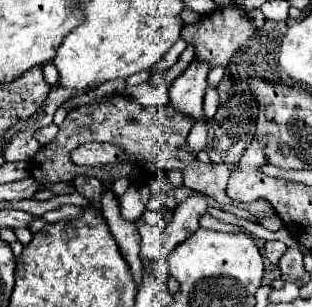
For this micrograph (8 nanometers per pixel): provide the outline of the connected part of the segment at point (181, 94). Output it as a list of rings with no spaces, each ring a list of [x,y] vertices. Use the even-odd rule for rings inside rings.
[[[193,61],[169,87],[171,105],[185,117],[193,119],[193,123],[205,121],[203,95],[207,89],[207,73],[209,73],[207,63]]]

